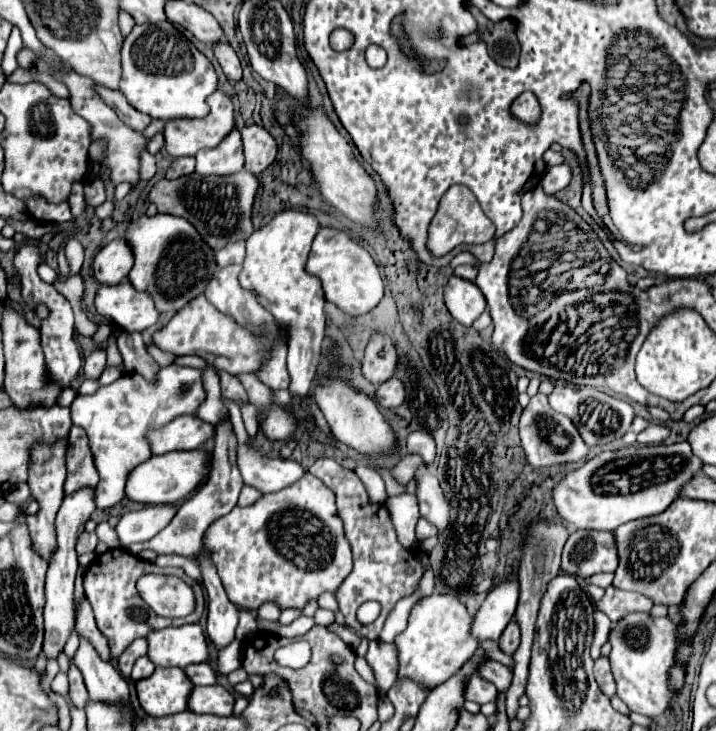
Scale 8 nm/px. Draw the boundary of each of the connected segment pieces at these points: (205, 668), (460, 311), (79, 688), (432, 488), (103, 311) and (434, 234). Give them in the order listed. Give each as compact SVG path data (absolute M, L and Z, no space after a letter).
M206 662L186 666L184 672L188 674L188 678L190 678L190 682L194 686L210 686L210 684L216 684L216 672Z
M450 276L444 288L444 300L452 318L464 326L472 326L472 322L486 310L486 298L480 288L460 276Z
M70 664L68 680L70 680L68 698L70 698L72 706L74 706L74 708L86 708L86 704L88 704L88 690L86 690L86 686L84 686L84 680L82 680L80 670L78 670L74 664Z
M420 466L416 472L418 480L418 506L420 506L420 516L432 522L438 530L438 536L444 532L444 526L448 526L450 518L450 506L448 500L438 484L438 478L432 476L426 466Z
M128 280L116 286L100 286L96 310L102 318L110 318L116 326L128 332L142 332L154 326L160 318L152 296L136 290Z
M452 186L444 198L440 200L438 212L430 222L430 230L428 230L428 250L434 256L442 256L448 250L452 250L454 246L460 244L478 244L484 242L488 238L492 238L492 222L480 212L480 204L476 202L476 198L470 194L470 190L466 186Z

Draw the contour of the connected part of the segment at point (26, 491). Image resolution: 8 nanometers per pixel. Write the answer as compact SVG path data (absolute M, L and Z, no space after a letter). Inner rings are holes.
M16 484L4 498L8 500L8 502L14 502L14 504L22 504L22 502L26 502L28 500L28 496L30 496L30 488L26 486L26 484Z

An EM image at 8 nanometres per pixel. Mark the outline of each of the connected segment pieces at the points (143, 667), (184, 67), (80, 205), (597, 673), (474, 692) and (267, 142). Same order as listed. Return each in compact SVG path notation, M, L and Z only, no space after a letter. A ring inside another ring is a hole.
M142 656L142 658L136 660L136 664L134 664L134 668L132 668L132 680L148 678L152 672L154 672L154 664L150 662L148 656Z
M170 22L134 26L122 46L120 92L128 102L154 120L204 118L206 98L218 90L218 74L212 62Z
M76 182L76 185L72 187L72 194L69 198L69 204L73 217L81 217L87 208L87 204L84 196L84 185L83 182Z
M600 656L600 658L594 662L594 678L596 678L600 690L602 690L608 698L616 696L616 682L614 682L614 678L612 678L610 662L608 662L606 656Z
M472 676L466 684L466 698L476 702L476 704L488 704L488 702L496 702L498 698L498 690L496 686L492 686L492 682L480 678L480 676Z
M250 124L240 128L244 156L246 156L246 170L252 174L260 174L266 170L276 158L276 142L274 138L258 124Z

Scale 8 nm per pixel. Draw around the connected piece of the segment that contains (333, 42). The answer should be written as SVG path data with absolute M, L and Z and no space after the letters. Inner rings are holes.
M336 28L336 30L330 34L330 46L332 46L334 50L338 50L338 52L352 48L352 44L354 44L354 34L348 32L348 30L344 30L344 28Z

